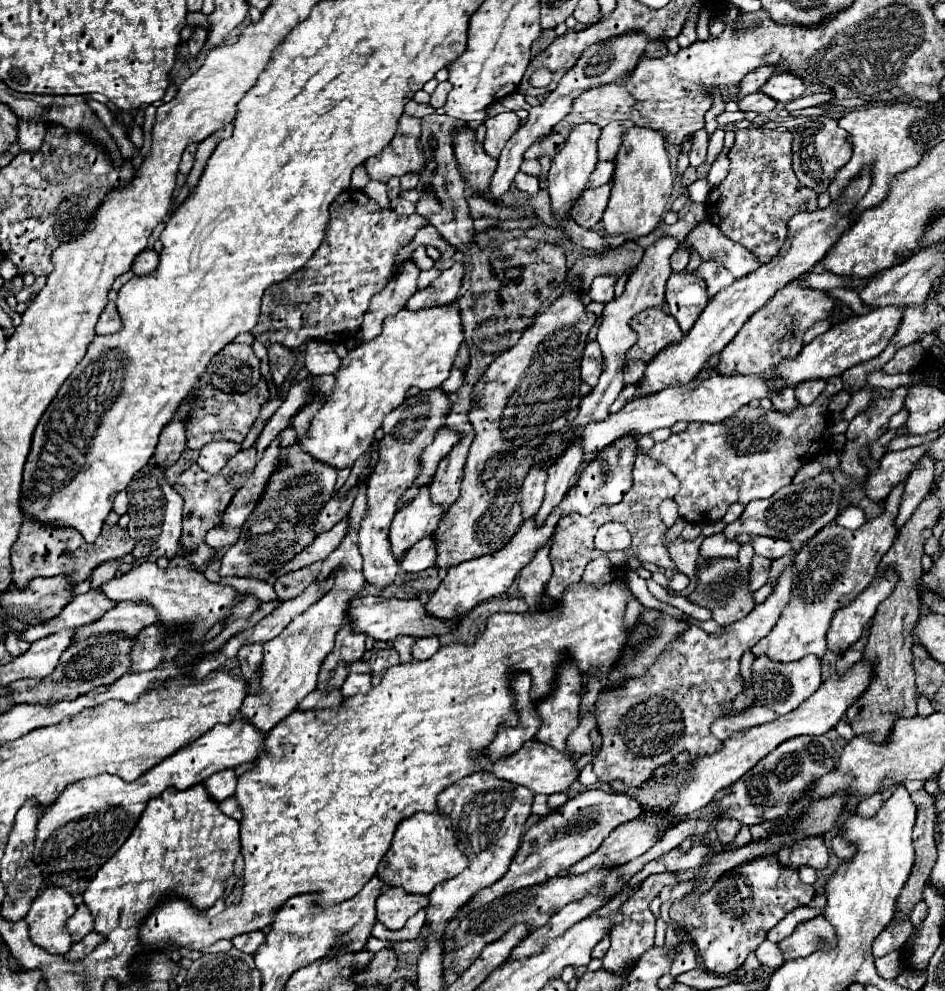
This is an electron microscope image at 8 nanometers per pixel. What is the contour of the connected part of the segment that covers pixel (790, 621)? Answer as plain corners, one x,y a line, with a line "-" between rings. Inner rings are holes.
905,481
895,485
883,503
883,513
869,519
863,527
849,531
837,523
823,527
797,557
797,573
793,581
793,593
789,605
783,609
777,625
771,633
757,641
751,649
755,655
769,655
775,661
797,661
809,653
821,657
827,649
825,633
829,631
835,609
847,605
857,593
861,593
873,579
881,557
893,545
897,537
895,519
903,497

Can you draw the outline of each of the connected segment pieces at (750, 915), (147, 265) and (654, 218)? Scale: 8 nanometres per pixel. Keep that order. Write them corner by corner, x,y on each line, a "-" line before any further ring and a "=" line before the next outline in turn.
773,853
755,857
745,865
723,873
705,893
687,893
681,901
671,905
669,915
675,921
675,927
683,931
697,949
705,969
715,975
729,975
759,947
769,929
773,929
795,907
807,905
813,895
813,885
801,883
797,869
783,867
=
145,249
145,251
139,253
137,259
133,261
131,271
133,271
133,275
137,275
137,277
145,277
145,275
149,275
149,273
155,273
157,267
159,267
159,255
157,255
153,249
=
631,127
625,131
623,145
615,157
615,177
609,205
603,213
607,235
649,235
669,207
673,175
665,151
665,139
653,129

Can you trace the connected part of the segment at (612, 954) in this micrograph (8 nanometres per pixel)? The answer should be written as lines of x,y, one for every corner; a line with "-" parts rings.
671,873
669,875
653,875
645,883
641,883
639,889
621,905
619,911
623,915
623,921
617,923
617,925
613,925
613,929
611,929
611,947
605,953
605,957
603,957
603,969
613,971
613,973
621,973
627,967
633,967
635,961
637,961
637,957
641,957
641,953
645,953
645,951
649,951
653,947
655,915
651,913
649,903
651,903
653,897
657,897
657,893
661,891
661,887
675,885
675,883
677,883
677,877
673,877

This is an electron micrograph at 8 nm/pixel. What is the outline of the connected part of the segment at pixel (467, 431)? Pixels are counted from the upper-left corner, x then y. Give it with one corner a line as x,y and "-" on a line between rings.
463,419
461,423
457,423
453,427
447,425
447,429
453,429
459,433
459,443
449,451
447,457
443,457
439,461
437,473
431,483
431,493
433,493
433,501
449,507
459,497
461,473
463,473
469,445
473,441
473,425
467,419

